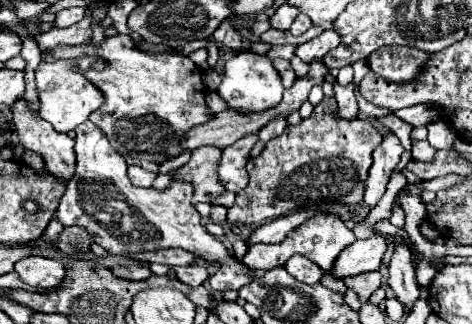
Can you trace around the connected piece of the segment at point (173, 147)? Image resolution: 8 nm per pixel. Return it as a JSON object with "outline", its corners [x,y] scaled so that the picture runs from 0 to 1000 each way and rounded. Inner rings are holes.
{"outline":[[[248,105],[227,117],[222,130],[214,130],[210,142],[201,136],[172,136],[172,142],[121,142],[117,148],[117,173],[121,179],[172,179],[172,173],[210,173],[222,179],[231,191],[227,216],[218,222],[201,222],[201,216],[184,216],[184,241],[222,290],[222,321],[201,340],[189,370],[197,383],[206,383],[235,457],[244,469],[252,469],[261,488],[282,488],[282,494],[316,494],[328,506],[345,506],[371,481],[379,481],[388,469],[388,426],[396,420],[396,407],[413,389],[413,383],[430,383],[443,377],[451,364],[451,352],[439,333],[434,315],[434,259],[430,259],[430,222],[426,210],[400,179],[400,173],[379,173],[379,167],[307,167],[290,148],[278,142],[282,123],[273,111]]]}

